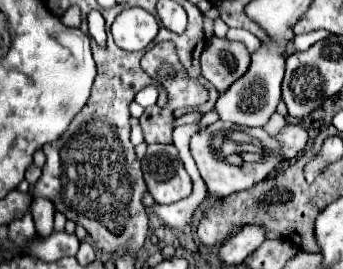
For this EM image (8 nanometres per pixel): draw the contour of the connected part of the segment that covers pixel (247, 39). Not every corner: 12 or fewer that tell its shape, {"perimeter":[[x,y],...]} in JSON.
{"perimeter":[[230,28],[226,40],[242,42],[250,54],[260,40],[242,28]]}

